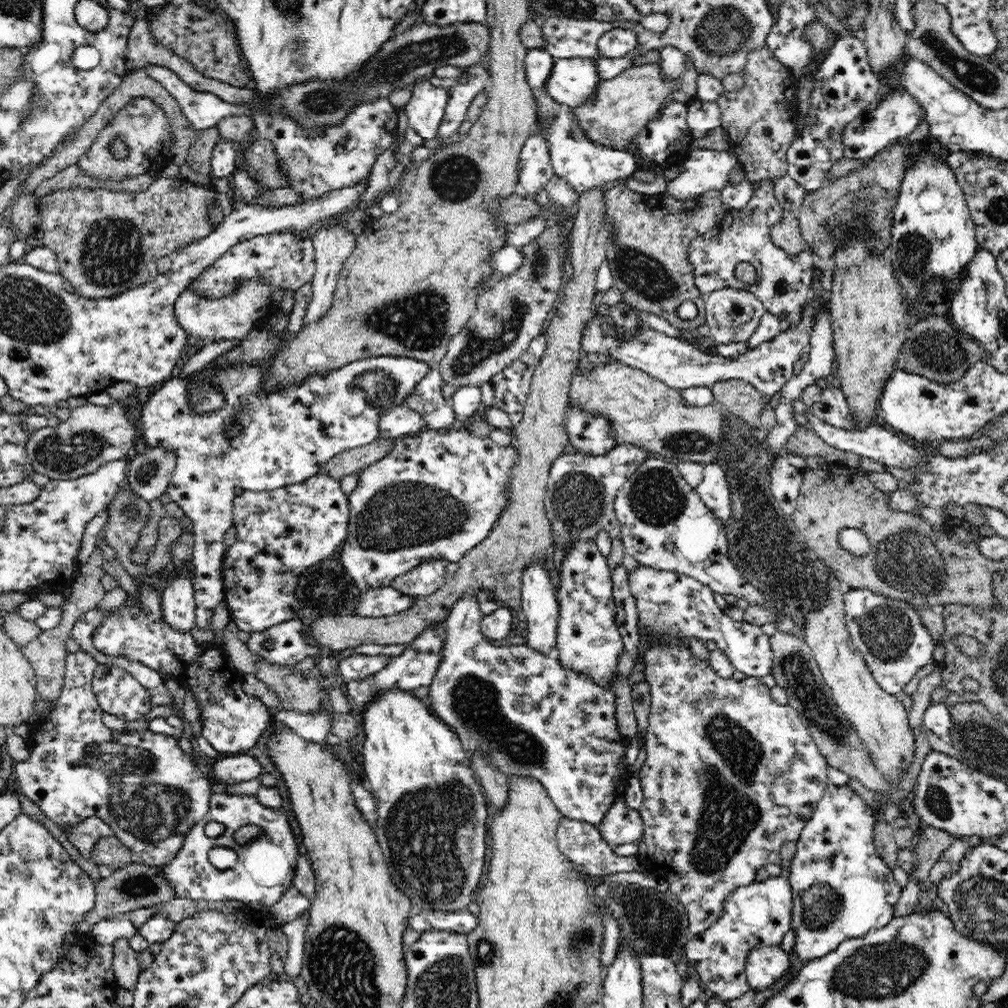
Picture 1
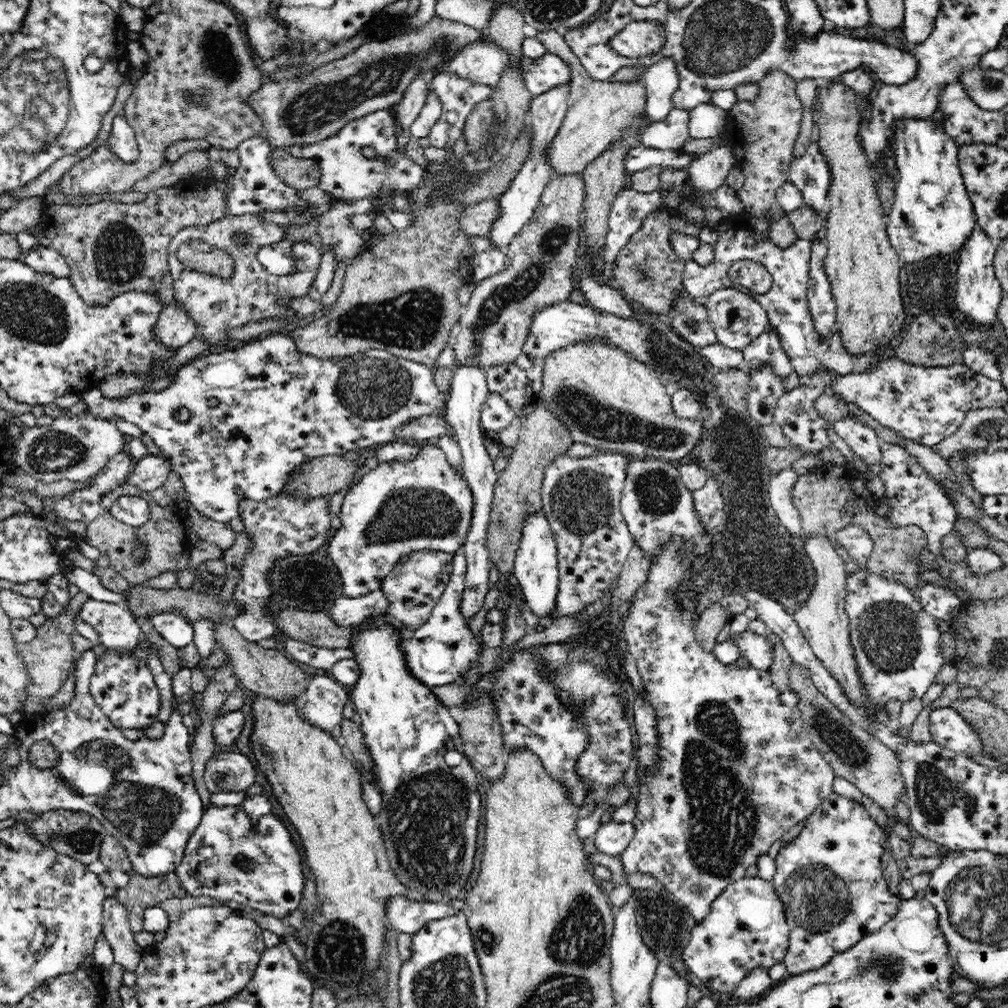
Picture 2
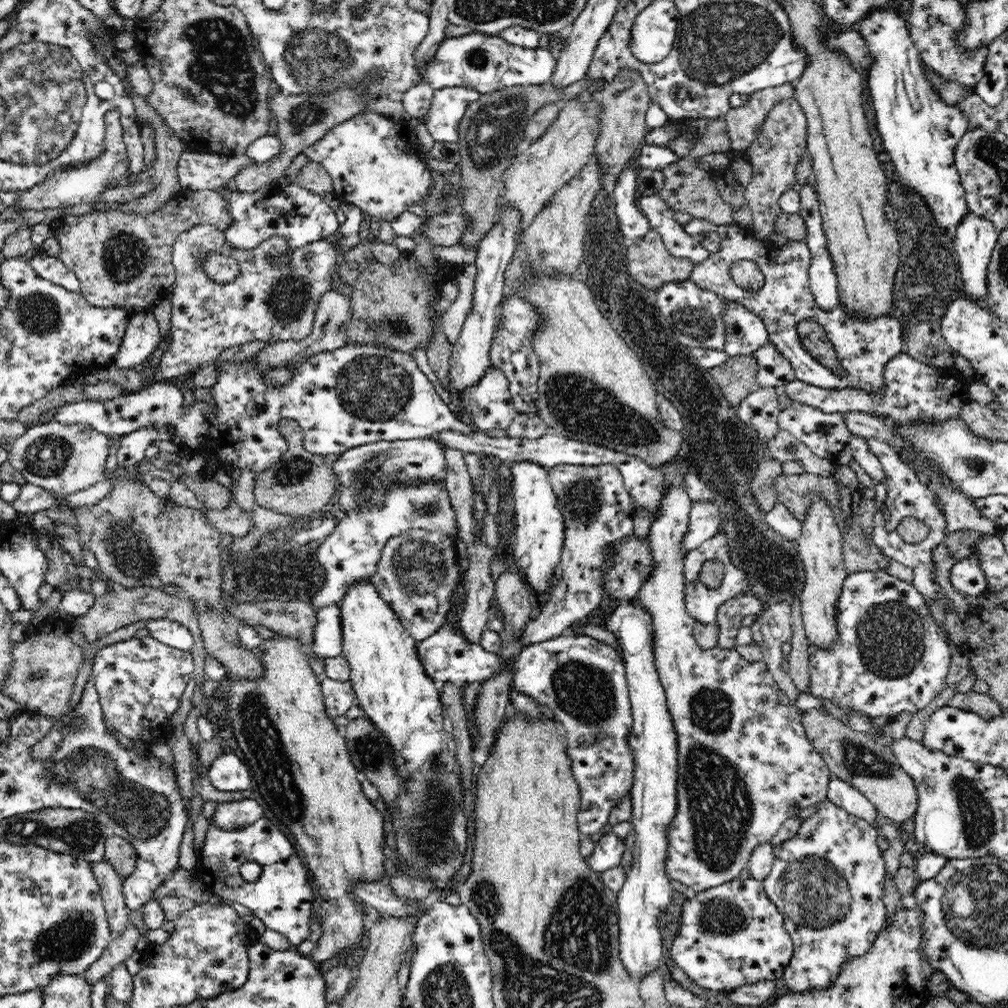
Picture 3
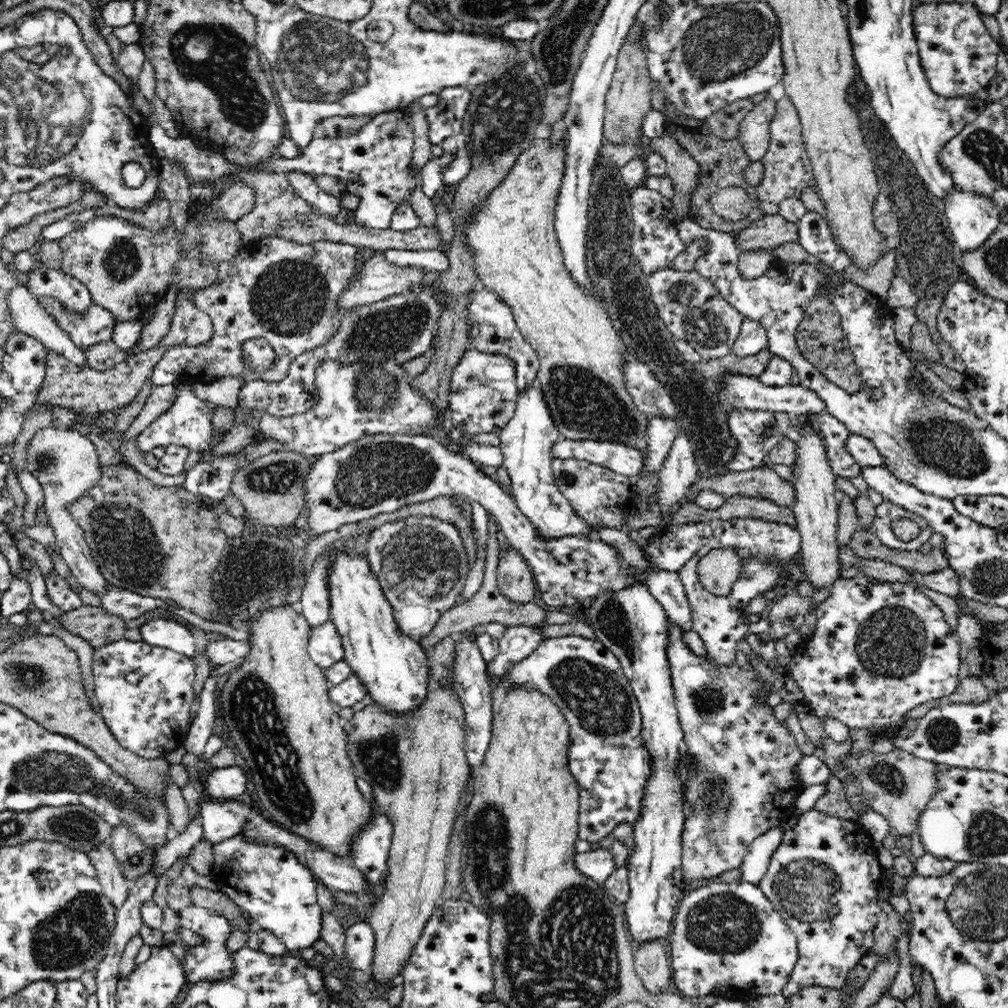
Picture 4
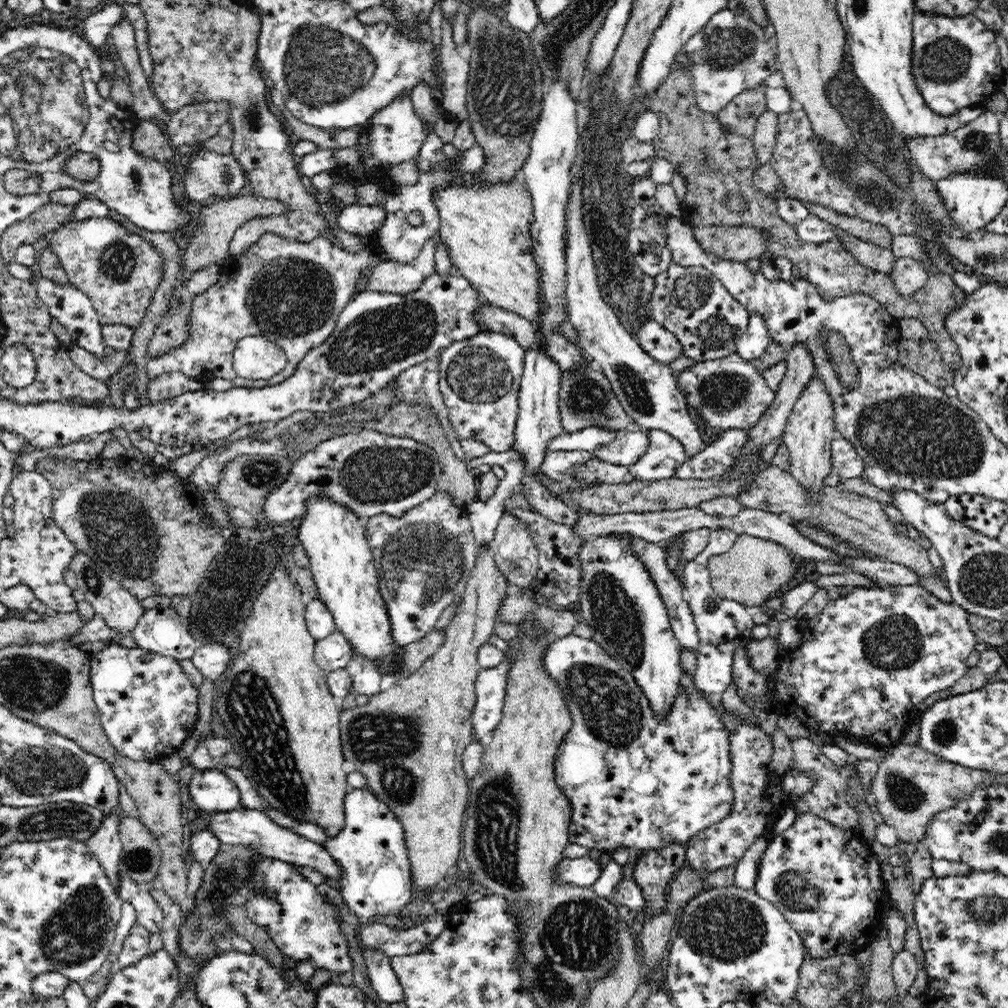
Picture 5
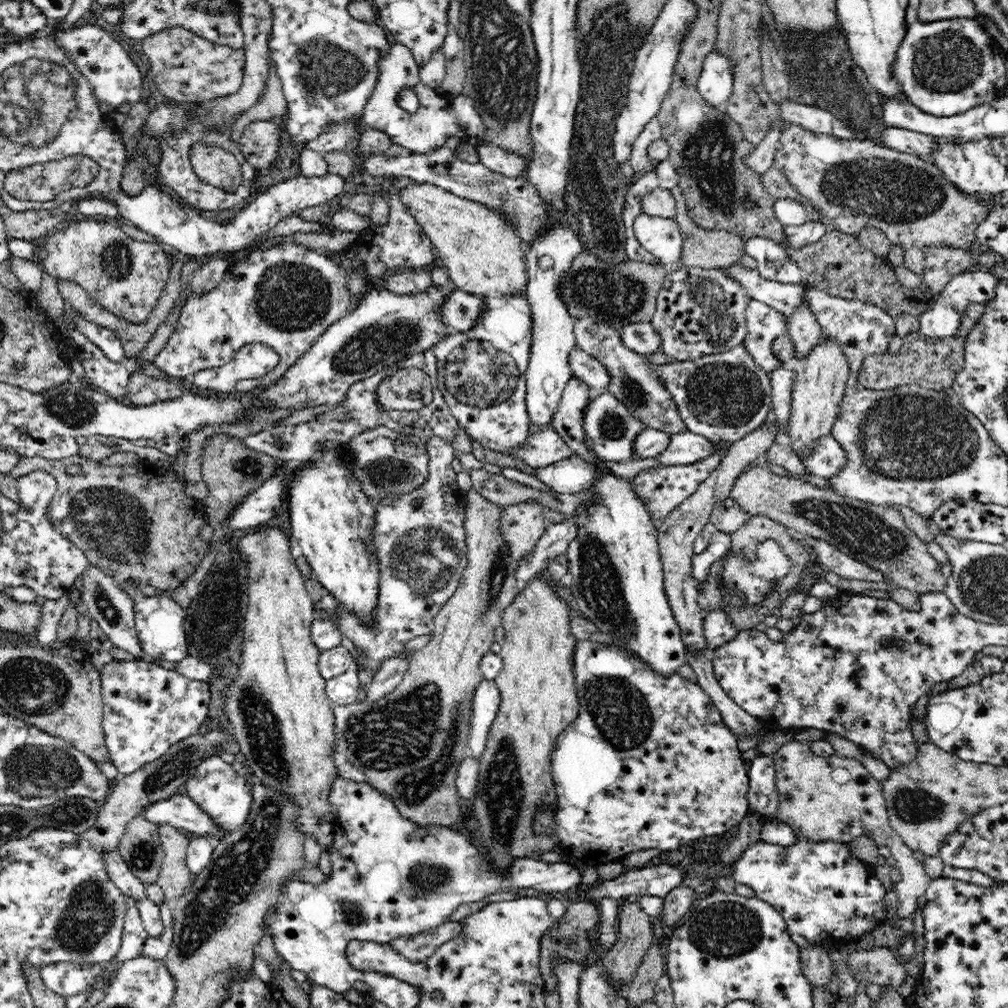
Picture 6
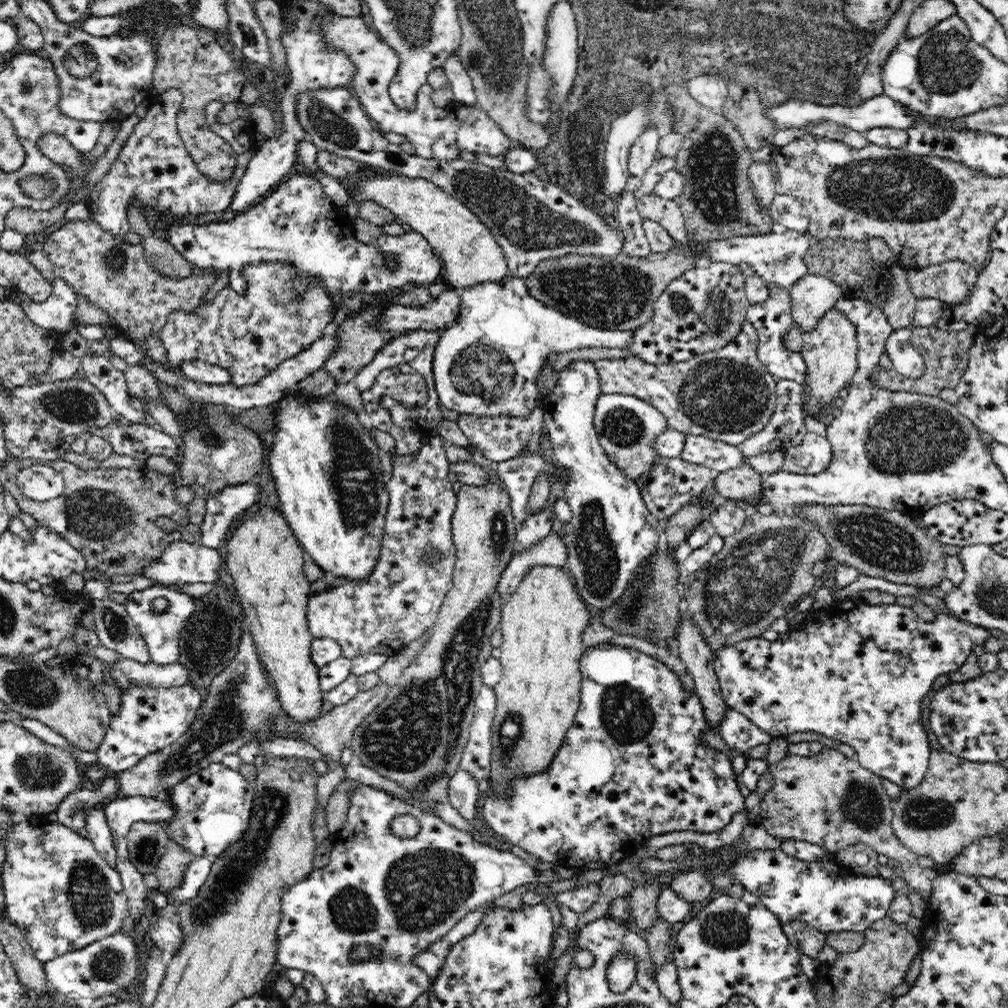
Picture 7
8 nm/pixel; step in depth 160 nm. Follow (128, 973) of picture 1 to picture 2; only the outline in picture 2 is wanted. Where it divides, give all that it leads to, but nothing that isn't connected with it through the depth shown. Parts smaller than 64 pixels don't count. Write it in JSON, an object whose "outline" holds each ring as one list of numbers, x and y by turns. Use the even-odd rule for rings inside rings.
{"outline":[[107,896,103,904,103,935,111,946,115,962,124,970,134,971,142,960,142,951,130,928,128,910,116,899]]}

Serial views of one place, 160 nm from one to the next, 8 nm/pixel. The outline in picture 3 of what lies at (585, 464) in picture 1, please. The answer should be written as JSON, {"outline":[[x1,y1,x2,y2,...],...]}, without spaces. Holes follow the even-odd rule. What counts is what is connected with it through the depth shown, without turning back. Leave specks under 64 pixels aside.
{"outline":[[557,464,546,469,546,478,550,479,559,512,566,523,563,552,558,569,560,580,549,592,549,601,541,606,540,615,536,619,528,619,526,626,522,629,520,641,524,647,565,634,570,624,583,621,594,608,601,604,605,598,606,572,614,568,613,556,618,552,617,544,626,540,628,536,634,535,635,501,630,498,630,493,624,488,623,476,613,464,598,466]]}

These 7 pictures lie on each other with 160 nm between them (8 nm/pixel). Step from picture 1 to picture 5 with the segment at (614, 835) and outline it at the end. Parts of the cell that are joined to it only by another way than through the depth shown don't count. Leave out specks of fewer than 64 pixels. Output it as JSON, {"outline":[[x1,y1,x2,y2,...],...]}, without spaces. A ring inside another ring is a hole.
{"outline":[[587,856,582,858,563,858,557,866,557,876,564,884,591,886,599,879,602,869,600,862]]}

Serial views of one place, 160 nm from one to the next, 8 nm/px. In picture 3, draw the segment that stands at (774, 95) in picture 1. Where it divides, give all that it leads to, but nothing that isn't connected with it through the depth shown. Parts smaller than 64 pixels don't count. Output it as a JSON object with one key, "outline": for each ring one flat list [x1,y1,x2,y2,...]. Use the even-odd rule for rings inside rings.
{"outline":[[788,98,766,114,766,120,758,126,754,142,746,148,745,156,752,166,753,178,744,187,744,197,752,211,753,236,757,240,768,241,773,232,773,224,781,215,779,198,786,190,790,190,796,182,796,166,806,156,807,150,807,120,800,104,795,99]]}

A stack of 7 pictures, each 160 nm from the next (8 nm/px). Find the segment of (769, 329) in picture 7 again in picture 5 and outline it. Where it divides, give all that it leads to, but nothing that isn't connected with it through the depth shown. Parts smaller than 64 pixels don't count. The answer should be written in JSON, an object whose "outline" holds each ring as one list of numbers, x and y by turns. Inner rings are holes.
{"outline":[[751,314,746,332,737,338,736,352,747,361,754,361,766,352,770,343,764,319,758,314]]}

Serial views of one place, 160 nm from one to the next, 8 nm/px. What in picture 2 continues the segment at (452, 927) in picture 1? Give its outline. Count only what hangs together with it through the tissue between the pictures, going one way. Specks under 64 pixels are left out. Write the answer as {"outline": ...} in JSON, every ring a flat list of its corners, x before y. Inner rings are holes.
{"outline":[[396,895,389,900,386,907,386,918,397,933,414,934,432,920,446,918,459,913,451,905,438,902,414,901,406,895]]}

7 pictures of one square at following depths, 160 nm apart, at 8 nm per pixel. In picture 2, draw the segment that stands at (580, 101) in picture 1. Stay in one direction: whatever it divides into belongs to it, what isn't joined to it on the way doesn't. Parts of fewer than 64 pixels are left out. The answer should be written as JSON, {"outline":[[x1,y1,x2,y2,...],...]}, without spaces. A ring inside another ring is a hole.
{"outline":[[549,52,540,60,527,60,522,56,522,66,526,72,526,89,534,97,550,92,552,88,570,86,572,82,570,66,561,57]]}

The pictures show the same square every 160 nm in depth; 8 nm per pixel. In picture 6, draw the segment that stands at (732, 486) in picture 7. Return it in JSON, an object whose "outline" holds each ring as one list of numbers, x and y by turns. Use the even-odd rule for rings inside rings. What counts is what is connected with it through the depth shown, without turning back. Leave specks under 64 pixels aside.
{"outline":[[756,464,742,472,739,479,734,483,729,496,749,516,768,516,771,520,783,526,785,525,796,533,802,533,804,536,810,536,826,542,842,553,854,558,854,560,859,560,859,562,865,563,868,567,880,571,880,573,888,577,888,581,893,586,919,594,945,591,947,579,942,575,942,570,937,560,930,555,927,543,920,540,906,526,902,514,891,507,854,500,849,496,840,496,829,488,810,485,810,483,806,483,802,479,776,475,763,464]]}

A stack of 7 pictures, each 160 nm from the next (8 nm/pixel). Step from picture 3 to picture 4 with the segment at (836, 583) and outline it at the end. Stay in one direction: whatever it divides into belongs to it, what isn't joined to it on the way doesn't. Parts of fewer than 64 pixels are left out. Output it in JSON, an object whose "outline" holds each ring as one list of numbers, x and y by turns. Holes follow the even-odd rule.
{"outline":[[813,414,797,415,792,417,792,424,797,424,797,434,793,435,795,441,796,456,791,466,793,472,793,488,795,493,795,504,791,512,795,515,797,530,801,535,800,562,803,564,806,581,810,582,817,590,821,588,830,589,841,577,842,567,838,561,839,541,839,506,836,504,834,492,836,486,834,481,837,476,830,469,824,437,822,433,812,429,810,419]]}

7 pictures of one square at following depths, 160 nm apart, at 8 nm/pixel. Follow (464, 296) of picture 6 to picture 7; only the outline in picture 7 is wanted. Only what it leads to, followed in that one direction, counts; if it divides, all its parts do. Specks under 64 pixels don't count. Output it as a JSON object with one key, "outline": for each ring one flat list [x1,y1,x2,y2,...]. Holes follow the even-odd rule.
{"outline":[[445,289,438,298,431,298,429,304,411,308,395,305,381,314,381,329,393,334,422,329,447,329,455,324,462,298,458,289]]}

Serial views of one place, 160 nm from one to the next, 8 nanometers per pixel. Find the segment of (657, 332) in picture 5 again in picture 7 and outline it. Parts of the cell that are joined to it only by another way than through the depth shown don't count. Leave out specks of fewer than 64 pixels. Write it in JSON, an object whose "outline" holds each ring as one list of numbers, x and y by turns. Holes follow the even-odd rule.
{"outline":[[510,274,503,276,503,279,497,280,496,283,480,283,472,287,458,289,460,298,460,311,458,311,458,318,454,325,444,329,438,344,435,348,433,356,433,379,435,389,441,404,456,410,460,415,478,415,480,417,494,418,500,415,508,416,510,418,526,418,530,412,536,408,536,396,538,396,538,374,542,372,542,364,546,360,550,360,550,356,557,358,560,352,568,352,568,350,576,350,576,348,626,348,630,343,633,343,633,331,606,331,601,328,594,328,584,324,574,317,564,316,561,312,546,307,541,301,529,295,529,289,526,286,524,279,515,277]]}

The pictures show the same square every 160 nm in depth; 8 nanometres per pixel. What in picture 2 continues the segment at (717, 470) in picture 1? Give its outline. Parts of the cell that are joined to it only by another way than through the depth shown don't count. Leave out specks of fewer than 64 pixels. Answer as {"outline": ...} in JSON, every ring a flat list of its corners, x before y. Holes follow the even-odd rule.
{"outline":[[708,476,706,484,692,492,694,498,694,509,698,512,698,517,702,518,702,524,706,526,706,531,712,532,716,530,722,522,725,521,725,501,722,499,721,489,718,486,717,480,713,476]]}

